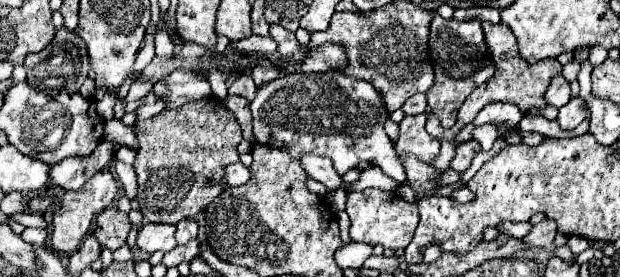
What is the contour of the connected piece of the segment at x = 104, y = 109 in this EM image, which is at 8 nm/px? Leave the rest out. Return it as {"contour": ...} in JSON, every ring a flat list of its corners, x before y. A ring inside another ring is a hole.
{"contour":[[98,91,96,93,96,105,98,105,98,113,108,121,108,119,112,119,114,117,114,111,112,111,112,107,114,107,114,95,106,95,104,91]]}

